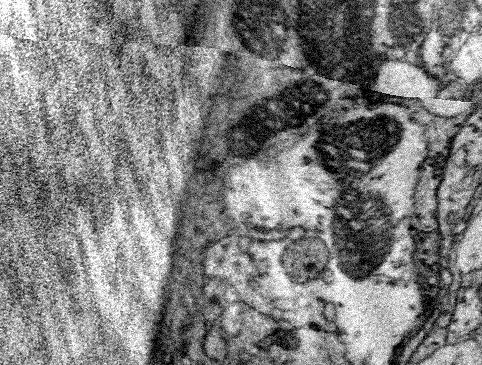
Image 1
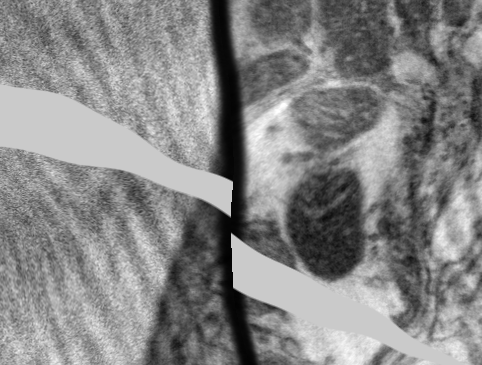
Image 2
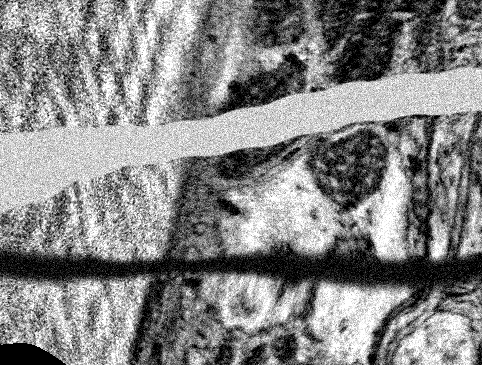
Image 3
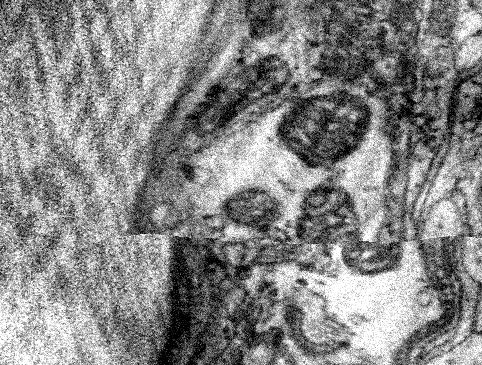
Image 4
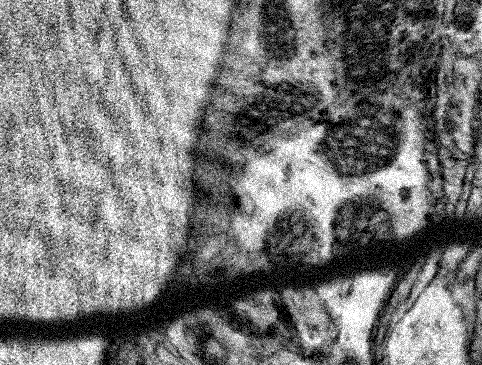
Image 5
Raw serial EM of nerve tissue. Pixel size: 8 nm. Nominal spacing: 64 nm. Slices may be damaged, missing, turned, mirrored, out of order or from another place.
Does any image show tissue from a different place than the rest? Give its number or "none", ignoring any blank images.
none

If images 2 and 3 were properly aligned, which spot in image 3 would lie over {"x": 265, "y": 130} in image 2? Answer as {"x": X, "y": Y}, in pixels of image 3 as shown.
{"x": 290, "y": 187}

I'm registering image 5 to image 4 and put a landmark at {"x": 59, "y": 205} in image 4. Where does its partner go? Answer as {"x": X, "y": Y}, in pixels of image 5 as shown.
{"x": 95, "y": 227}

